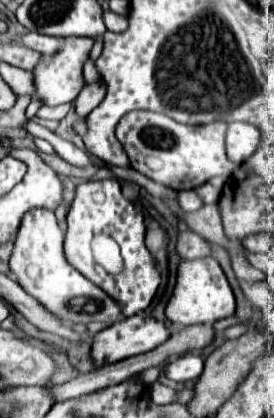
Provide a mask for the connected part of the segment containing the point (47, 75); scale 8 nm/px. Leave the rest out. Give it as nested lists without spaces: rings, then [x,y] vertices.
[[[66,38],[64,46],[54,56],[42,56],[42,60],[34,68],[34,82],[36,82],[36,96],[44,100],[46,106],[58,106],[62,102],[72,102],[80,90],[84,88],[82,78],[82,66],[90,56],[90,50],[94,46],[94,38]]]

